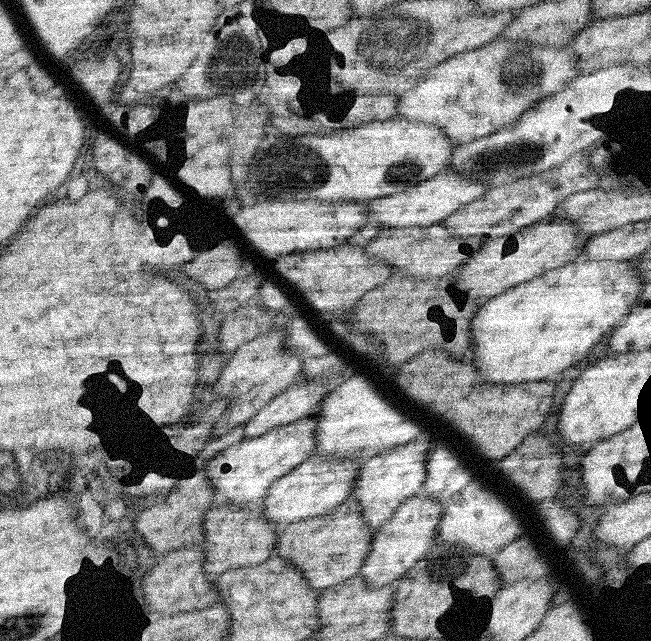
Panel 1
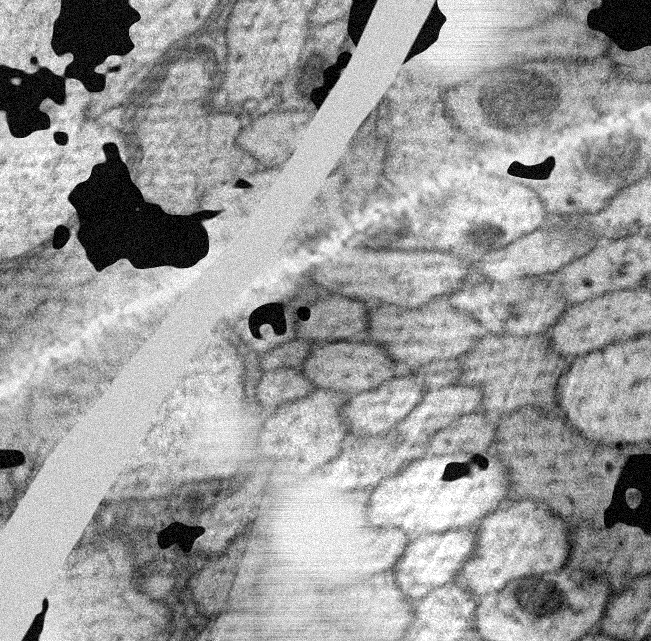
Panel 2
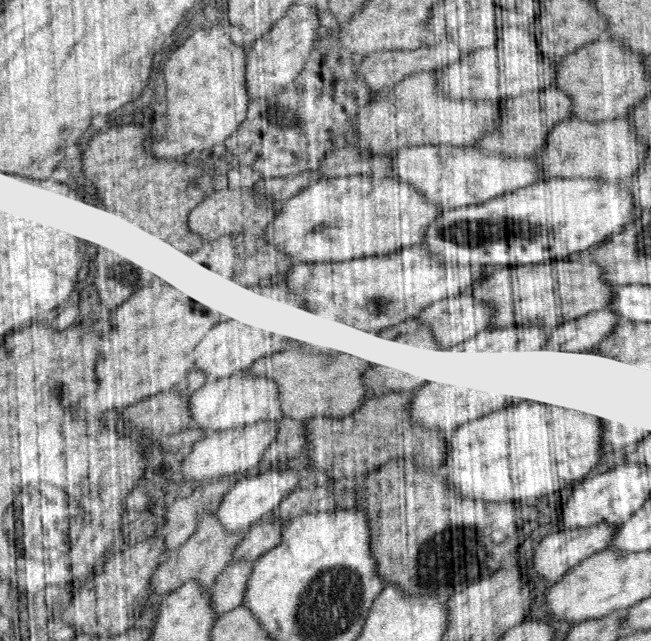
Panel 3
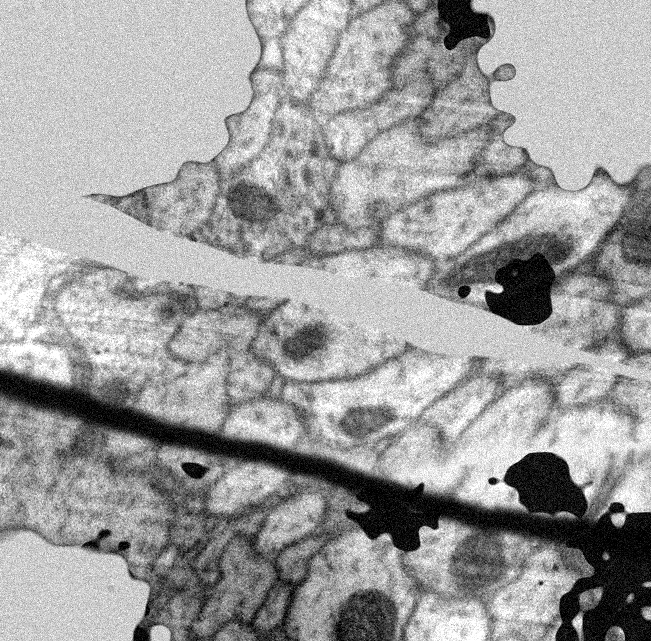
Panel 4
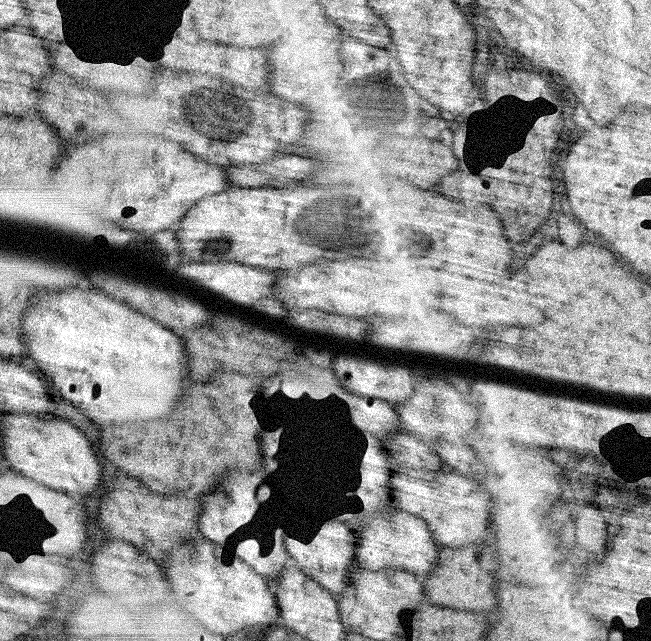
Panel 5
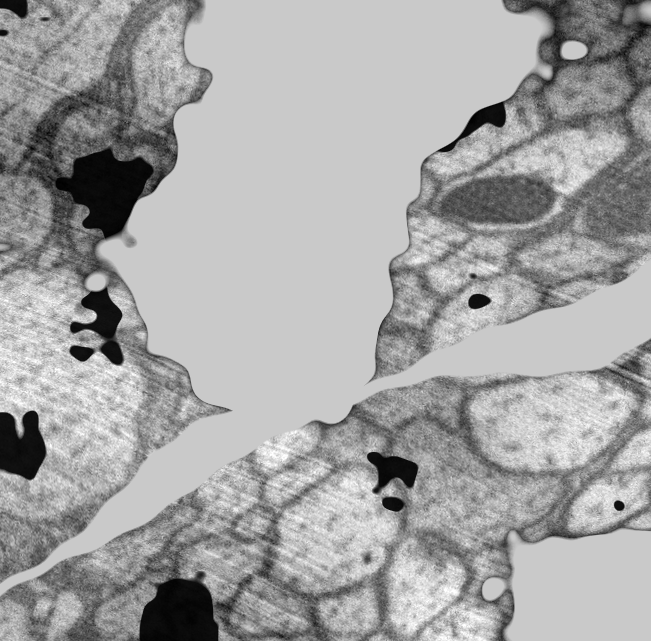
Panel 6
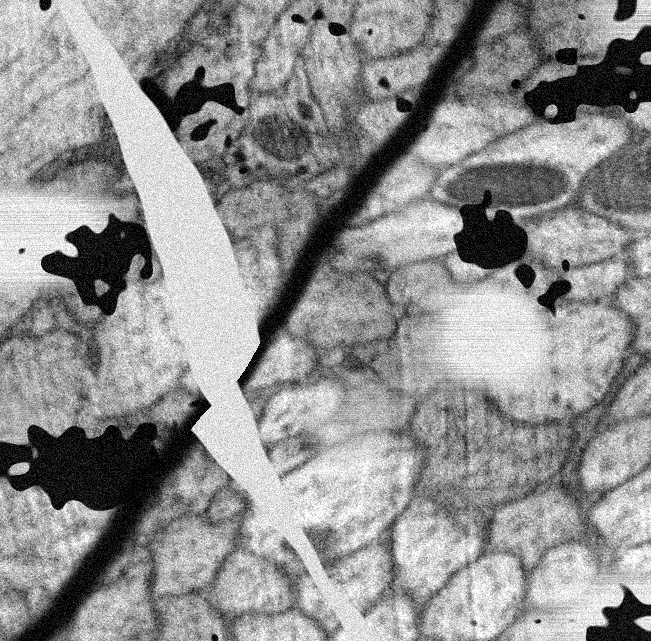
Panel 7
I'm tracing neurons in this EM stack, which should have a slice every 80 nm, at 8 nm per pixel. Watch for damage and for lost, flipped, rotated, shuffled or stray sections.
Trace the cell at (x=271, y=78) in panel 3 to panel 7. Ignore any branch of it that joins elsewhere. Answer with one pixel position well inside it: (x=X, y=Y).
(x=280, y=53)

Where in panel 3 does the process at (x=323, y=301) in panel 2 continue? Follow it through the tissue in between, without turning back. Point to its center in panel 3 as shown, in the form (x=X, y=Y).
(x=226, y=403)

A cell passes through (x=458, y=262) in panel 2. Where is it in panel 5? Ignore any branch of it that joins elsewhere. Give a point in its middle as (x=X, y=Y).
(x=363, y=287)

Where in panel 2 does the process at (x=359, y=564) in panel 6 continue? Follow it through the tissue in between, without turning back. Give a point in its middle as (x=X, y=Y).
(x=434, y=494)

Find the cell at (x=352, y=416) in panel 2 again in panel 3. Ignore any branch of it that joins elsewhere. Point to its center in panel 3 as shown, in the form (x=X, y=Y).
(x=251, y=501)

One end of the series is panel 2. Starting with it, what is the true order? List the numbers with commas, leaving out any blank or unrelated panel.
2, 1, 5, 6, 7, 4, 3

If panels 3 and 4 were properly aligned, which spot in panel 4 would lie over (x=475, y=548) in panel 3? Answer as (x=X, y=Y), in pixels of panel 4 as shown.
(x=497, y=549)

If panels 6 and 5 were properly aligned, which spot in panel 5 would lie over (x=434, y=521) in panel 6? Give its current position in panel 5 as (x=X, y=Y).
(x=245, y=470)

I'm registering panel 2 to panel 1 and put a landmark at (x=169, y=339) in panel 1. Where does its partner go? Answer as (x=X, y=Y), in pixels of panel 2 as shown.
(x=202, y=400)

